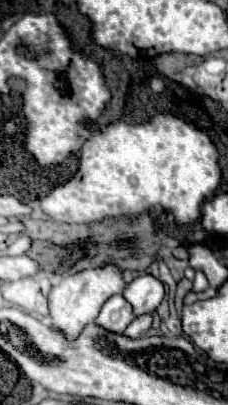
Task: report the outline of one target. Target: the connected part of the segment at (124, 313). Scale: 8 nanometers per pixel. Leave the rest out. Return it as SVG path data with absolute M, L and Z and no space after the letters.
M115 294L113 298L109 298L109 300L103 304L103 308L101 308L101 312L99 312L99 316L97 316L95 322L97 322L99 326L107 328L107 330L123 332L123 330L131 324L133 318L135 318L133 306L125 300L123 294Z

